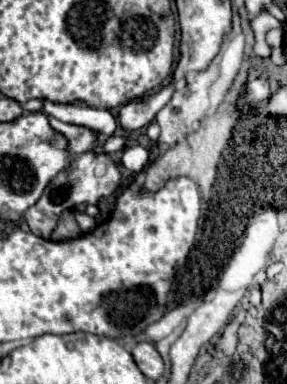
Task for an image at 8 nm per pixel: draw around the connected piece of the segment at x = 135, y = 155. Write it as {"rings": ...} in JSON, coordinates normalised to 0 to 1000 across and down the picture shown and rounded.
{"rings":[[[446,380],[432,396],[425,396],[425,432],[446,438],[453,448],[488,448],[502,443],[516,427],[516,391],[495,385],[495,380]]]}

